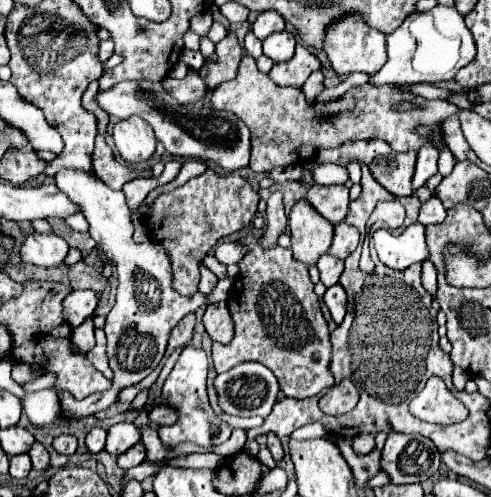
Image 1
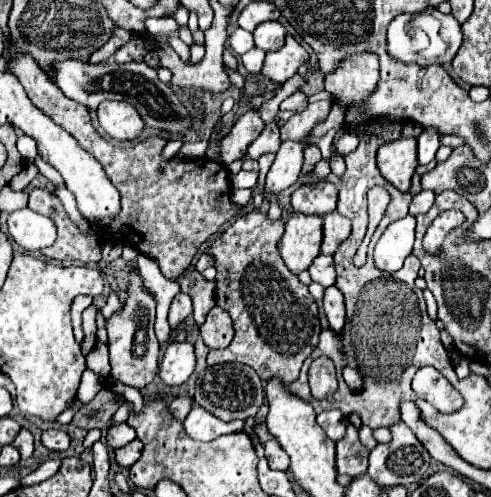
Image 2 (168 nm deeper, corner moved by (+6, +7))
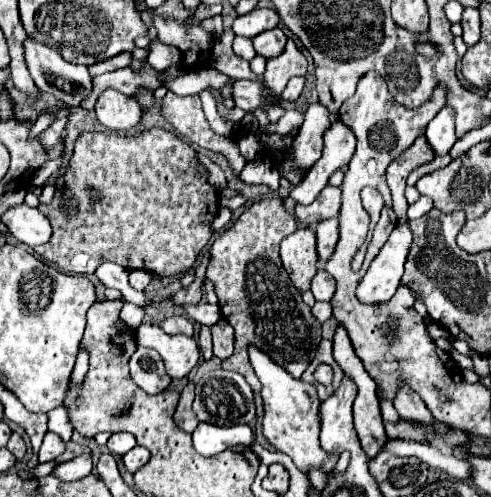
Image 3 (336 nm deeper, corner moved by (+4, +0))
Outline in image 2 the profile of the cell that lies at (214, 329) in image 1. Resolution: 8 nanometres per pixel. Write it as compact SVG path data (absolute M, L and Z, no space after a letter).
M218 305L212 307L208 311L204 325L200 325L200 335L210 349L224 349L234 337L230 315L224 309L220 309Z

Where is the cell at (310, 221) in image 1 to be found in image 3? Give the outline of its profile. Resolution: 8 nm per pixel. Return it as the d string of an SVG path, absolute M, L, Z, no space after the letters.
M314 226L298 228L294 234L286 236L280 244L280 256L294 286L300 292L306 292L314 274L318 272Z

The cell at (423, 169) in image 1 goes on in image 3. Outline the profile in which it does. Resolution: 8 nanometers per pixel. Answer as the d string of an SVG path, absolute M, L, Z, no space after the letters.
M444 106L436 114L436 118L428 124L426 138L430 140L430 146L434 148L436 156L442 156L442 154L450 152L450 148L456 142L456 134L454 134L454 108Z

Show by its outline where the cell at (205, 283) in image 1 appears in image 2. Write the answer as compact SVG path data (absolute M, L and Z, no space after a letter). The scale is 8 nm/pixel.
M192 271L184 277L178 279L178 283L182 285L182 293L192 297L192 305L194 305L194 319L198 325L204 323L206 313L216 305L216 297L214 297L214 287L216 281L208 281L204 279L204 275L200 271Z

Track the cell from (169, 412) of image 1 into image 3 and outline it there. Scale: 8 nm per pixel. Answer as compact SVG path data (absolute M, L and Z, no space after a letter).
M186 384L182 390L178 408L174 412L174 422L178 428L182 428L188 434L192 434L196 430L196 426L200 424L200 420L196 418L194 410L192 410L192 400L194 400L194 384Z

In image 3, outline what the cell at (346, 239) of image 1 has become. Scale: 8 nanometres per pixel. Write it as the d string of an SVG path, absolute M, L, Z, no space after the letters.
M330 218L330 220L322 220L316 226L316 252L320 256L322 262L326 262L338 242L338 218Z

